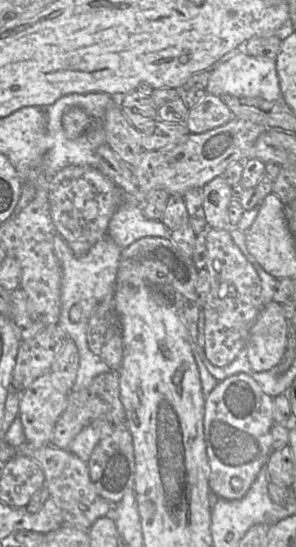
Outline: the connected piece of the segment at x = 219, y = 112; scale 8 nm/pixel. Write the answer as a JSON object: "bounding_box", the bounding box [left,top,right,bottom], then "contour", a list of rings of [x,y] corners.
{"bounding_box":[185,93,232,134],"contour":[[[207,93],[189,109],[185,125],[190,133],[200,134],[227,123],[231,118],[232,113],[222,98]]]}

